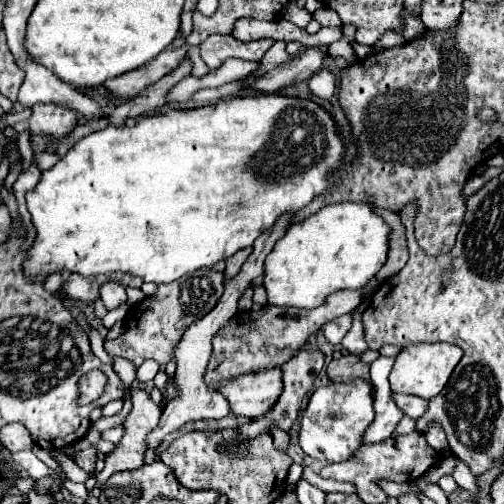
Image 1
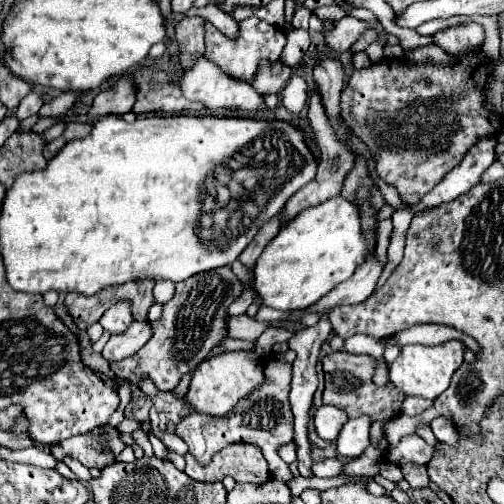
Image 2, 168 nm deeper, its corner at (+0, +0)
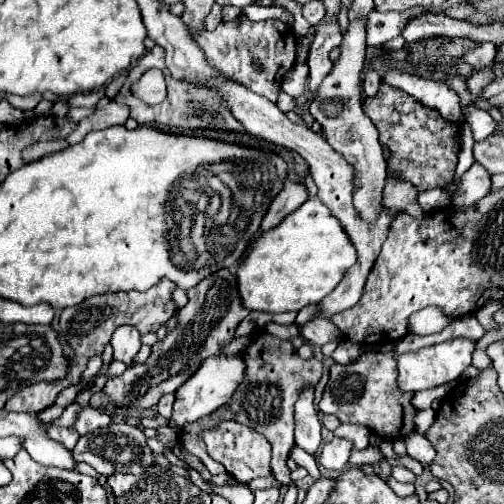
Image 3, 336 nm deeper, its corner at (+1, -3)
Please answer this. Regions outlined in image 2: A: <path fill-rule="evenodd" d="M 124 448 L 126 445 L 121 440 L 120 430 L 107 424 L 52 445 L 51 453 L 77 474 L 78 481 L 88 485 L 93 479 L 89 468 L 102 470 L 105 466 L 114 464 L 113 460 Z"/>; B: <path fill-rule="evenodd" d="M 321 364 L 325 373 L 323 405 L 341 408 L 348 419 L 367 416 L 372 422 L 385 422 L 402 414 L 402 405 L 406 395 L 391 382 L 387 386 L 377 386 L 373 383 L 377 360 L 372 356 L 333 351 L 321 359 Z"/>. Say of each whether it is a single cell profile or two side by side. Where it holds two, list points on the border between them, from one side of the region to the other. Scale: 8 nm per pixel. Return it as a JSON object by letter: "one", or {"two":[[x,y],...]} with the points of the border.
{"A":{"two":[[62,461],[69,455],[88,468]]},"B":"one"}

